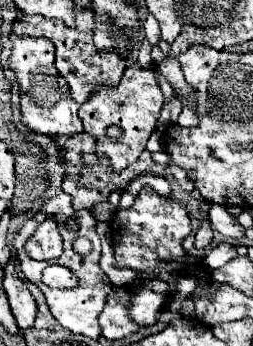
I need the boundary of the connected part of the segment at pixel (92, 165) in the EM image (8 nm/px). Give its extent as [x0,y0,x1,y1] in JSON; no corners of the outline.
[59,132,155,210]

